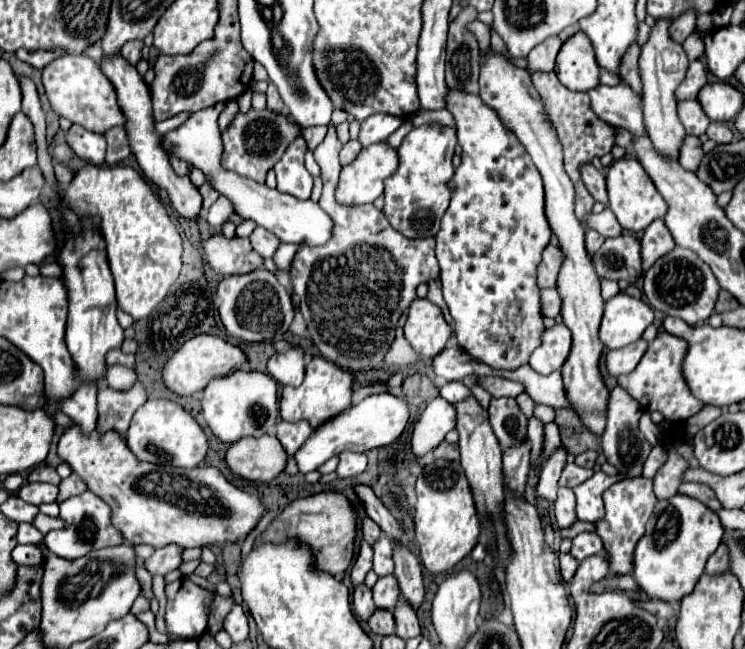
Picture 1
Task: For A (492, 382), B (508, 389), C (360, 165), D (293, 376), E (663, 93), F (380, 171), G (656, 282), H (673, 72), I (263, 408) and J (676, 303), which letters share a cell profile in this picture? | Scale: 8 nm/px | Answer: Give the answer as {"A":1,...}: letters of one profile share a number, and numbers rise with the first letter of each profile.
{"A":1,"B":1,"C":2,"D":3,"E":4,"F":2,"G":5,"H":4,"I":6,"J":5}

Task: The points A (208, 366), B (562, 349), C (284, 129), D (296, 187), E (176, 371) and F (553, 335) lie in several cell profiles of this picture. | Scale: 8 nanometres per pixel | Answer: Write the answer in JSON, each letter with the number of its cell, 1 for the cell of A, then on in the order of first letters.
{"A":1,"B":2,"C":3,"D":4,"E":1,"F":2}

